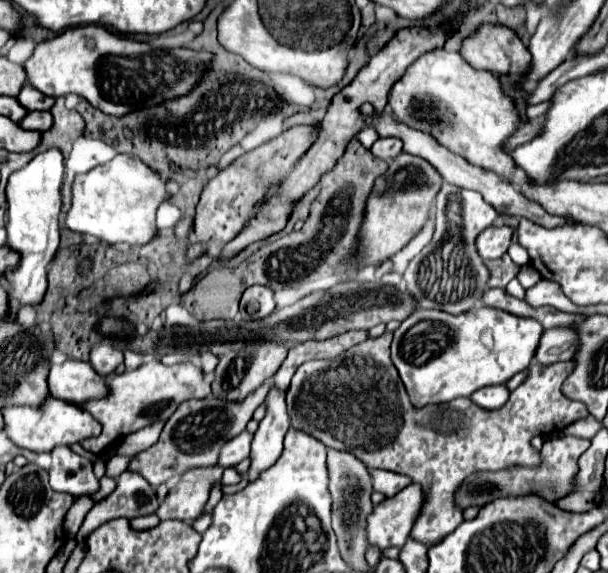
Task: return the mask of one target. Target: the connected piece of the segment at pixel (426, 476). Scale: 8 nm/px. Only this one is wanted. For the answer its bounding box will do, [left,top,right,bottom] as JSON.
[287,332,587,546]

